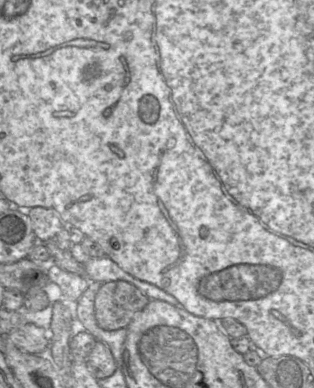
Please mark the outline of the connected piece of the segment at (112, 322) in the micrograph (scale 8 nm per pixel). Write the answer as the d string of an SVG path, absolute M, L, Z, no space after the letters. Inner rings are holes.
M129 282L102 283L95 297L95 318L104 330L126 328L149 302L150 299Z

